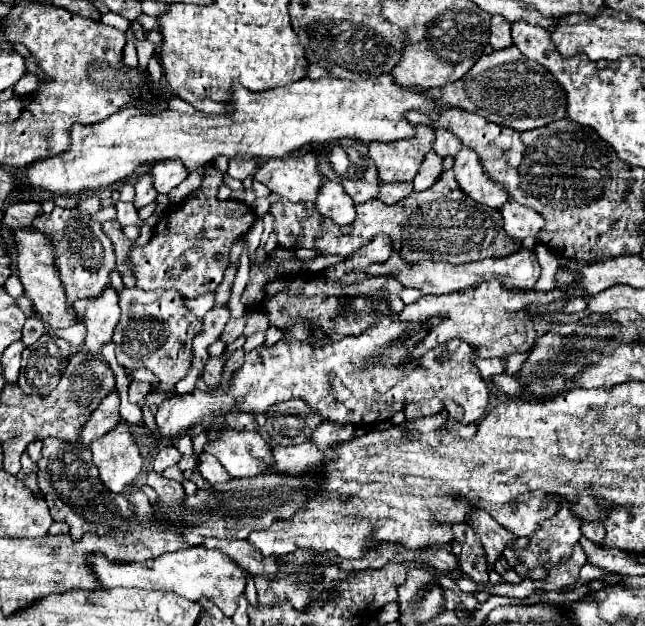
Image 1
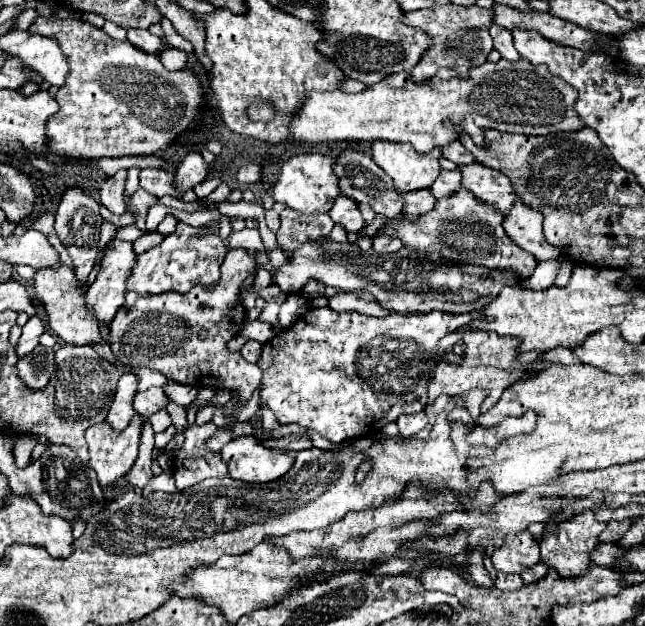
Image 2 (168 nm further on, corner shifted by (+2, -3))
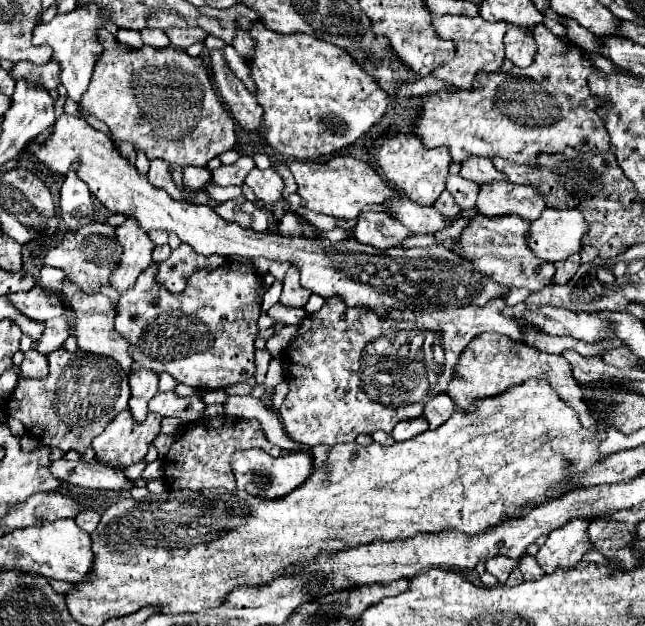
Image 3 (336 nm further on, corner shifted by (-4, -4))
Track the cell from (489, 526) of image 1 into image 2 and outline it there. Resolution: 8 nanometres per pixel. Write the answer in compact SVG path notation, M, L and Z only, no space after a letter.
M528 530L509 533L504 545L495 550L491 559L497 571L521 573L539 561L539 545L533 541Z

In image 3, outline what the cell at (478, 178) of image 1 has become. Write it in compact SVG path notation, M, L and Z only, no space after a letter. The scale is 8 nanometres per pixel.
M493 182L493 184L481 186L477 208L479 208L479 214L487 218L515 214L533 222L545 210L545 202L533 186Z

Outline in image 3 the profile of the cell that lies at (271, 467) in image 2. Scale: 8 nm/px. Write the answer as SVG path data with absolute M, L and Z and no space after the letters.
M243 450L233 454L231 468L237 480L237 490L245 490L247 494L259 498L283 498L291 490L299 488L311 476L313 456L305 452L287 452L281 454L279 458L273 458L263 450Z

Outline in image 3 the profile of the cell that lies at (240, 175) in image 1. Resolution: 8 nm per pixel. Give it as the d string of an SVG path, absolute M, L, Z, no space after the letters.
M273 168L251 170L249 176L245 178L245 184L255 192L257 198L265 200L267 204L273 204L275 200L279 200L285 188L285 184L281 186L281 176Z

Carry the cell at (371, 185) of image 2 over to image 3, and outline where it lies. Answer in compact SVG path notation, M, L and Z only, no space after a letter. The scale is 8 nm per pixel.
M401 196L393 202L385 202L385 206L397 212L397 218L415 234L435 234L449 224L439 210L435 210L433 206L419 206L407 200L407 196Z

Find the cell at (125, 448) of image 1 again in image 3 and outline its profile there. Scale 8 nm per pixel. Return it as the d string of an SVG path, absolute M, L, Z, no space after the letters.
M129 408L117 414L117 418L93 440L97 458L113 462L115 466L131 466L145 458L149 444L161 432L161 416L149 412L145 422L135 422Z

